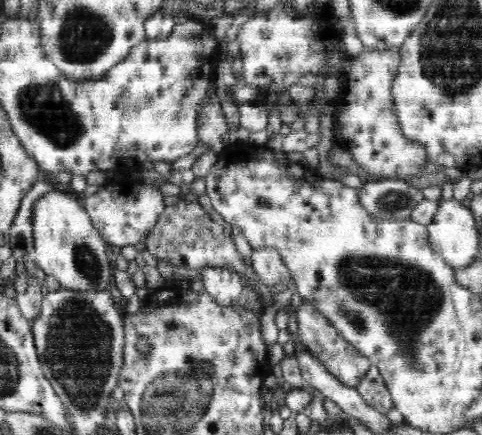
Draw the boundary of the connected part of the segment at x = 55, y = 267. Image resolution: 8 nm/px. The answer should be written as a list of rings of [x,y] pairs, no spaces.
[[[54,190],[34,204],[32,210],[32,232],[34,235],[34,255],[36,265],[46,275],[54,276],[61,286],[77,292],[108,291],[113,285],[114,268],[106,257],[107,242],[100,236],[100,231],[92,224],[85,206],[79,202],[79,196]]]

